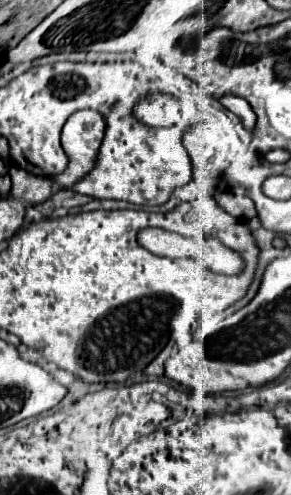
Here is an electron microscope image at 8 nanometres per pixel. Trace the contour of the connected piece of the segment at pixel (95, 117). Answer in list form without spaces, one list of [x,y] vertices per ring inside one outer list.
[[[80,110],[68,118],[68,122],[64,124],[64,130],[62,130],[62,146],[64,146],[64,152],[68,156],[68,168],[62,174],[50,176],[52,180],[56,180],[58,188],[74,186],[94,168],[102,138],[104,138],[104,120],[102,120],[100,112]]]

